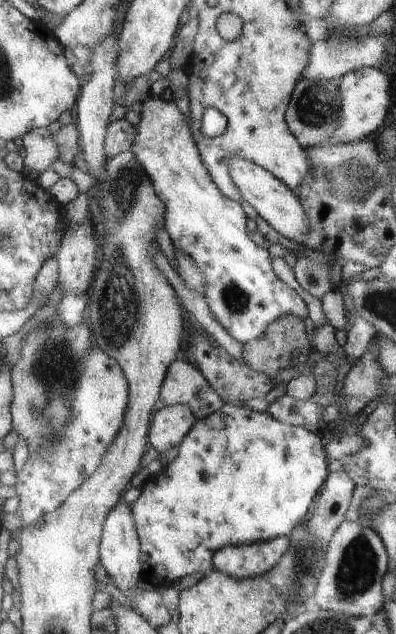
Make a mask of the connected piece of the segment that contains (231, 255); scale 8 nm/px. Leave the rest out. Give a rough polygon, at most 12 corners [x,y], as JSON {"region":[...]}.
{"region":[[165,94],[133,152],[243,346],[310,317]]}

